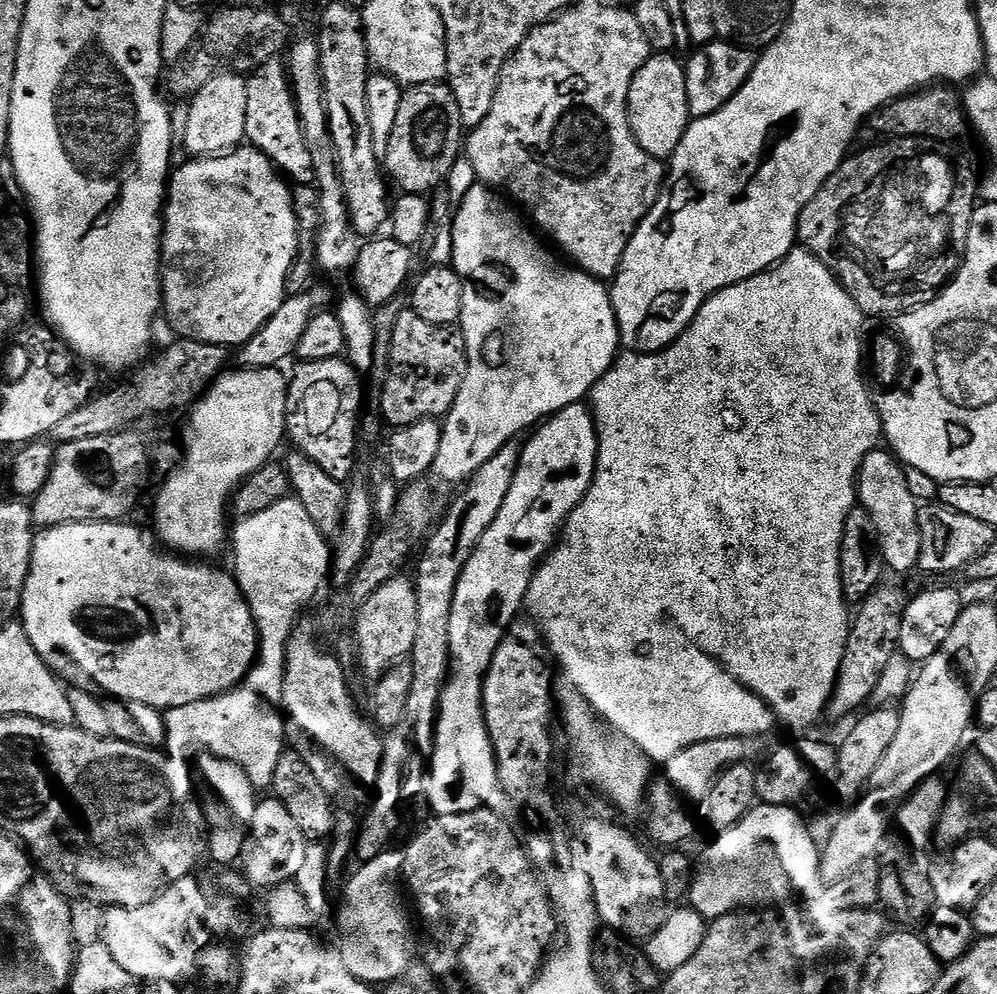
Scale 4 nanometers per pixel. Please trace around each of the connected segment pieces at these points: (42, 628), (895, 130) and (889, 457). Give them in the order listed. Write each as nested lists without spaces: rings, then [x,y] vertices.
[[[89,522],[86,524],[54,524],[43,529],[44,532],[35,537],[32,542],[32,561],[28,567],[28,576],[24,579],[24,593],[18,609],[28,641],[38,650],[44,663],[61,678],[67,678],[72,672],[72,664],[76,672],[89,685],[95,686],[101,693],[109,692],[109,697],[118,700],[133,700],[146,702],[146,706],[154,706],[161,710],[190,706],[190,702],[205,700],[223,692],[229,692],[243,680],[245,674],[252,668],[258,655],[258,637],[256,623],[252,611],[240,587],[236,585],[236,577],[231,571],[223,572],[220,568],[211,568],[208,562],[197,562],[192,558],[181,558],[169,554],[163,547],[151,544],[144,537],[144,532],[132,522]]]
[[[929,86],[919,92],[914,92],[912,93],[912,95],[910,96],[899,96],[899,98],[897,98],[897,100],[892,101],[891,104],[888,104],[885,108],[879,108],[876,113],[874,113],[874,115],[868,117],[866,124],[867,127],[870,129],[871,127],[873,128],[874,131],[877,132],[878,135],[877,137],[880,138],[899,138],[902,136],[919,136],[921,138],[927,138],[929,140],[934,140],[937,142],[943,142],[943,140],[952,140],[952,141],[948,141],[948,142],[956,142],[956,139],[959,138],[960,135],[963,134],[964,131],[969,131],[970,128],[970,121],[964,111],[964,105],[962,103],[961,97],[959,95],[955,96],[954,93],[952,92],[953,89],[951,87],[948,86]]]
[[[877,450],[866,454],[858,477],[858,504],[870,514],[874,522],[874,530],[880,539],[880,552],[884,556],[885,565],[891,571],[893,568],[896,572],[908,572],[911,568],[915,569],[920,562],[920,508],[916,504],[912,488],[901,461],[891,451]]]

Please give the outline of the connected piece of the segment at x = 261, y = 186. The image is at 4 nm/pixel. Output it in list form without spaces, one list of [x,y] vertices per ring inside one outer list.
[[[241,146],[215,156],[188,158],[180,165],[180,169],[177,167],[171,173],[162,213],[164,239],[160,242],[160,283],[163,315],[168,315],[168,324],[177,332],[177,337],[243,346],[262,330],[278,306],[282,306],[288,271],[298,260],[300,221],[296,219],[292,188],[270,157],[253,146]]]

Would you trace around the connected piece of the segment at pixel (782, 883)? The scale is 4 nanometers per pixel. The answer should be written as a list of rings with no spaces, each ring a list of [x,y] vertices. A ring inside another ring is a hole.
[[[760,802],[734,827],[719,833],[695,865],[691,907],[711,922],[731,912],[783,905],[795,892],[817,883],[821,849],[804,825],[805,817],[796,811],[792,806]]]

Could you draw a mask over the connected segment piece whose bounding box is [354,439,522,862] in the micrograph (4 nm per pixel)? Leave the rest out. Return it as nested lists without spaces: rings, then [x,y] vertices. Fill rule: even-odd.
[[[519,439],[511,440],[490,462],[481,466],[471,480],[467,481],[464,493],[443,513],[442,519],[433,527],[420,556],[420,566],[414,583],[418,598],[418,627],[414,630],[414,646],[410,653],[413,680],[402,718],[393,728],[387,729],[383,737],[382,766],[374,785],[374,798],[366,816],[361,819],[354,854],[359,861],[372,861],[378,854],[387,851],[392,836],[400,822],[400,810],[404,801],[420,796],[424,790],[424,777],[427,776],[426,754],[432,751],[432,739],[436,736],[436,721],[440,707],[440,692],[448,677],[450,661],[450,606],[454,606],[454,590],[458,578],[474,550],[486,534],[486,530],[498,518],[502,502],[514,482],[516,467],[520,464]]]

